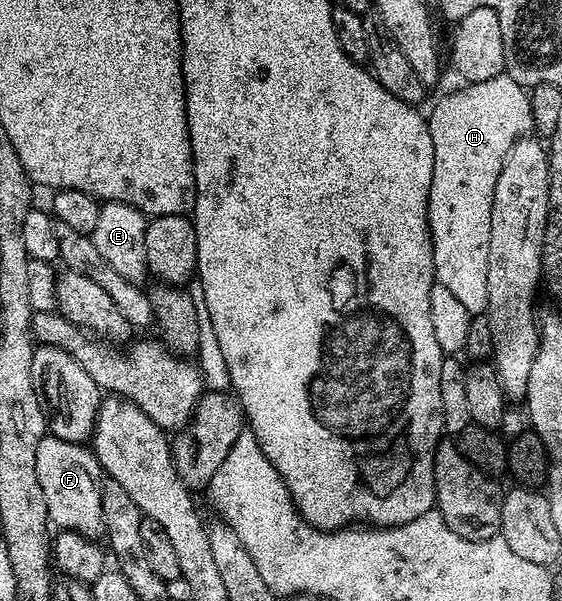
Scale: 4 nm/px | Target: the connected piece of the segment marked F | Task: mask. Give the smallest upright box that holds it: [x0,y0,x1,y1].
[34,434,104,537]

